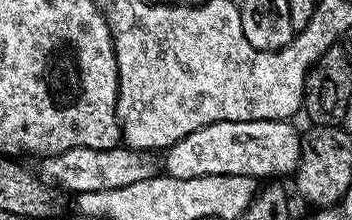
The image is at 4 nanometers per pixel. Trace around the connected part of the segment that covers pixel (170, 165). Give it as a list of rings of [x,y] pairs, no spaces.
[[[285,119],[220,121],[204,125],[204,129],[196,129],[188,133],[188,137],[165,148],[165,174],[181,179],[209,175],[253,175],[259,181],[267,177],[282,177],[278,175],[293,176],[302,152],[302,135],[294,125]]]

